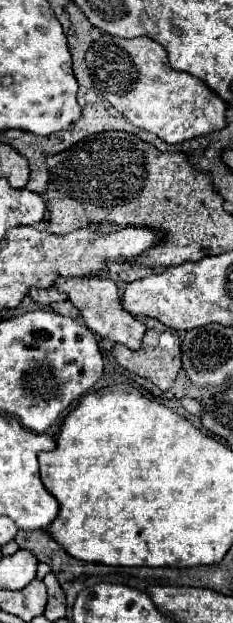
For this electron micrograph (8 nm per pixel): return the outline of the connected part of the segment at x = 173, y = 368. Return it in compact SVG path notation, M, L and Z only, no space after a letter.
M147 318L147 334L145 334L145 346L141 346L139 350L129 350L127 346L119 346L115 344L111 354L113 358L119 362L119 366L127 368L129 372L143 376L147 380L151 380L159 390L169 390L177 378L177 372L181 368L181 340L179 334L171 328L167 328L165 324L161 324L155 318Z

